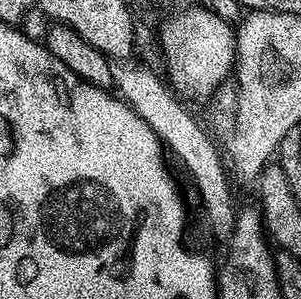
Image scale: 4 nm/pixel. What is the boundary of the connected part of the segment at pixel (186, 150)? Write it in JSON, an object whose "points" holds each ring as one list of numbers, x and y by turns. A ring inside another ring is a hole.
{"points":[[117,62,112,65,112,70,113,86,120,97,150,126,164,147,181,158,184,168,191,174,191,180,199,191,199,200,203,203,203,216,212,234,223,242,230,241,237,209,235,196,231,193,229,170,216,141,189,114,164,79,161,76,159,78,151,69,133,66,131,62]]}

